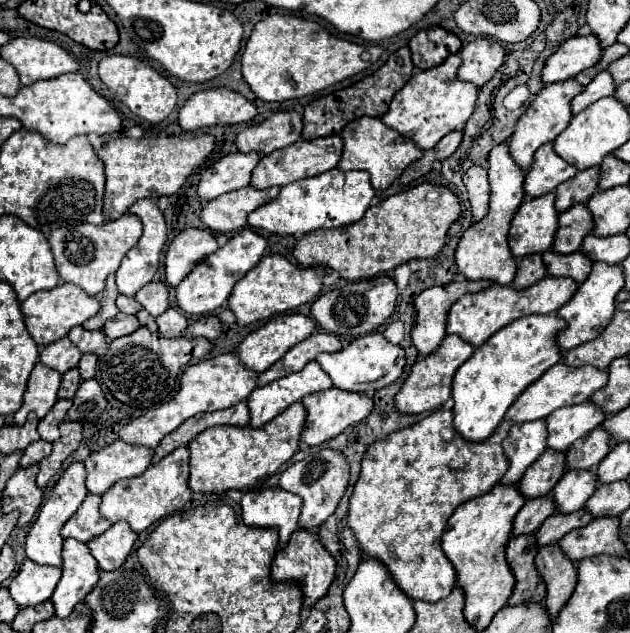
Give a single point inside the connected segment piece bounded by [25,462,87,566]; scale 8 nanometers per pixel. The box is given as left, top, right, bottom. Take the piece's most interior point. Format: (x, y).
(44, 544)

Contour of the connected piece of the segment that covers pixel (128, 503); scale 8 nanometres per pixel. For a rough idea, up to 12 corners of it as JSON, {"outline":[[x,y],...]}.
{"outline":[[189,450],[115,482],[99,512],[143,532],[189,502]]}

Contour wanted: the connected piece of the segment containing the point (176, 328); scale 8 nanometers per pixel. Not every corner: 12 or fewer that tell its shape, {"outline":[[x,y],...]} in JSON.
{"outline":[[169,308],[157,316],[163,336],[177,338],[189,326],[183,312]]}

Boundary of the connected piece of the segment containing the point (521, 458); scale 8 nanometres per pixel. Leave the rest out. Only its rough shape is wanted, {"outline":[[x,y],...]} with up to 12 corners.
{"outline":[[545,420],[513,424],[503,440],[515,484],[547,450]]}

